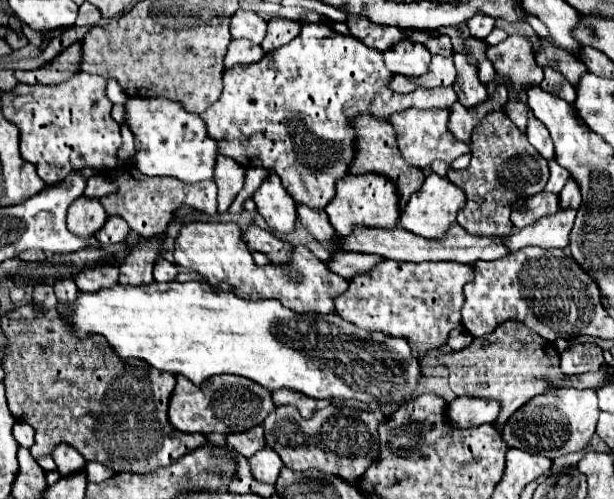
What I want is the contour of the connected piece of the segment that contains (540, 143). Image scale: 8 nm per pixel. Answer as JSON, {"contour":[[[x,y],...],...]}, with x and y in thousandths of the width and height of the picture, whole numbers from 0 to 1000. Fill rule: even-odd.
{"contour":[[[862,238],[855,267],[858,267],[858,275],[862,275],[862,287],[865,287],[891,323],[901,319],[901,283],[894,279],[891,255],[888,255],[878,238]]]}

